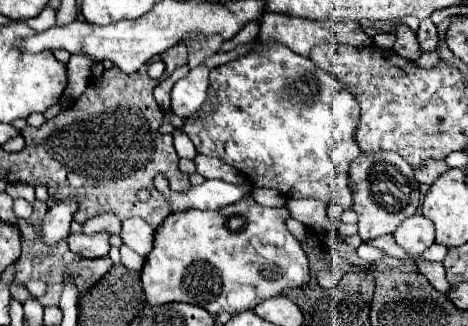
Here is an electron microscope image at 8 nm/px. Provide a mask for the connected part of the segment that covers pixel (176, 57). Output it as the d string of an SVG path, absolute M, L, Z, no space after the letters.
M178 42L176 46L172 46L172 48L168 48L166 52L162 52L162 54L160 54L160 58L162 58L162 62L166 64L166 70L164 70L162 78L160 78L160 80L164 80L164 78L166 78L166 76L170 76L178 66L188 64L186 44L184 44L184 42Z

